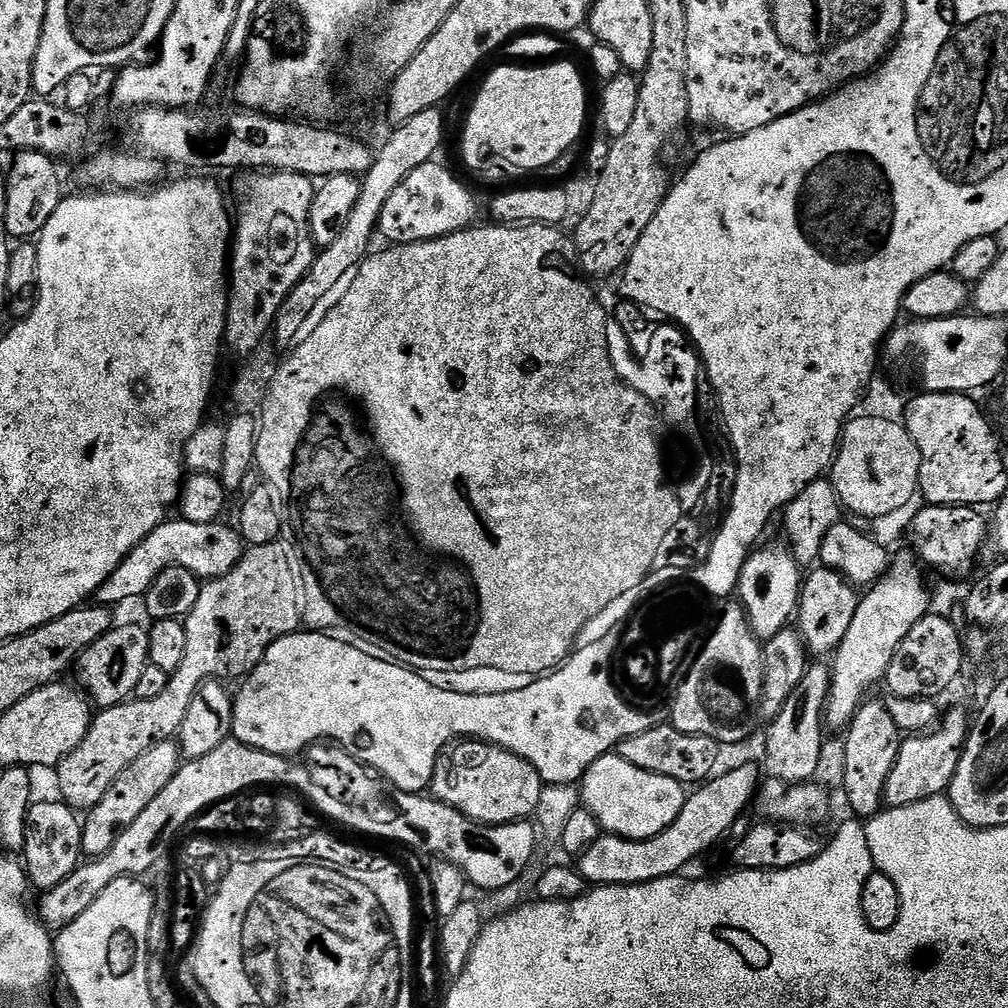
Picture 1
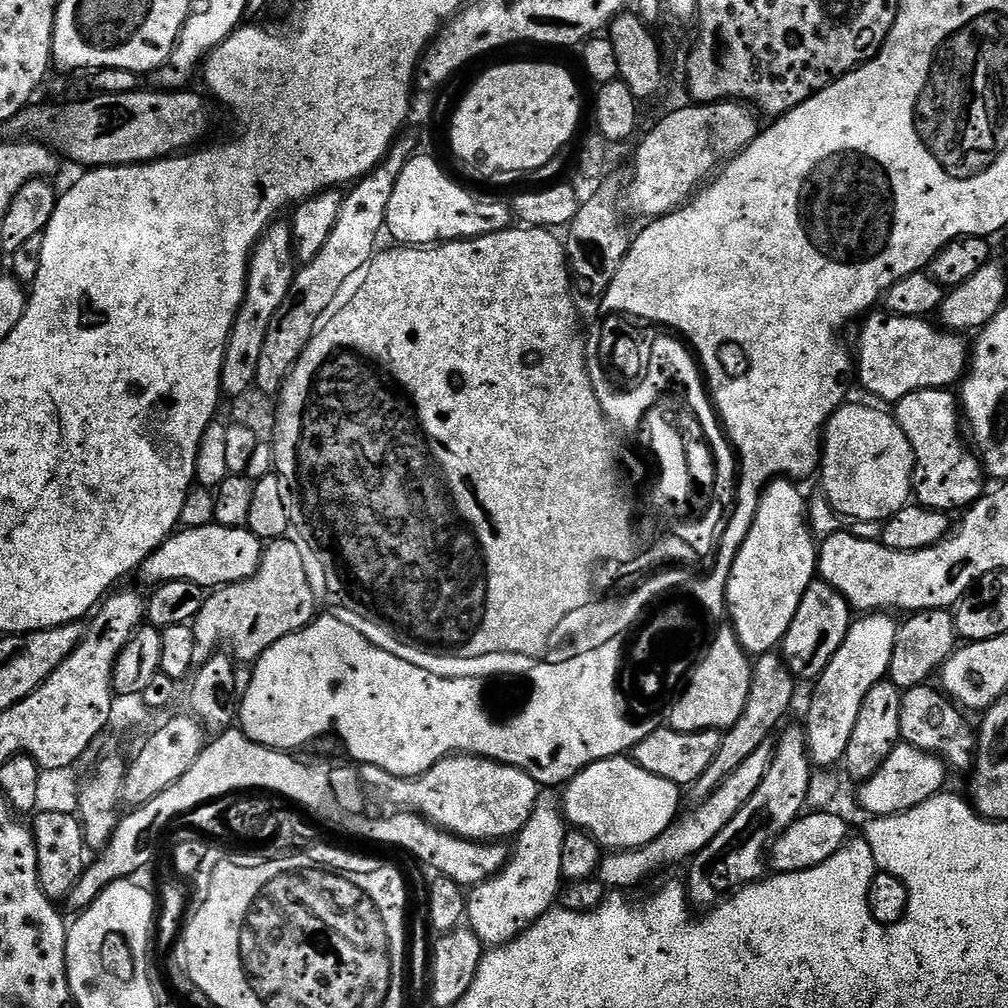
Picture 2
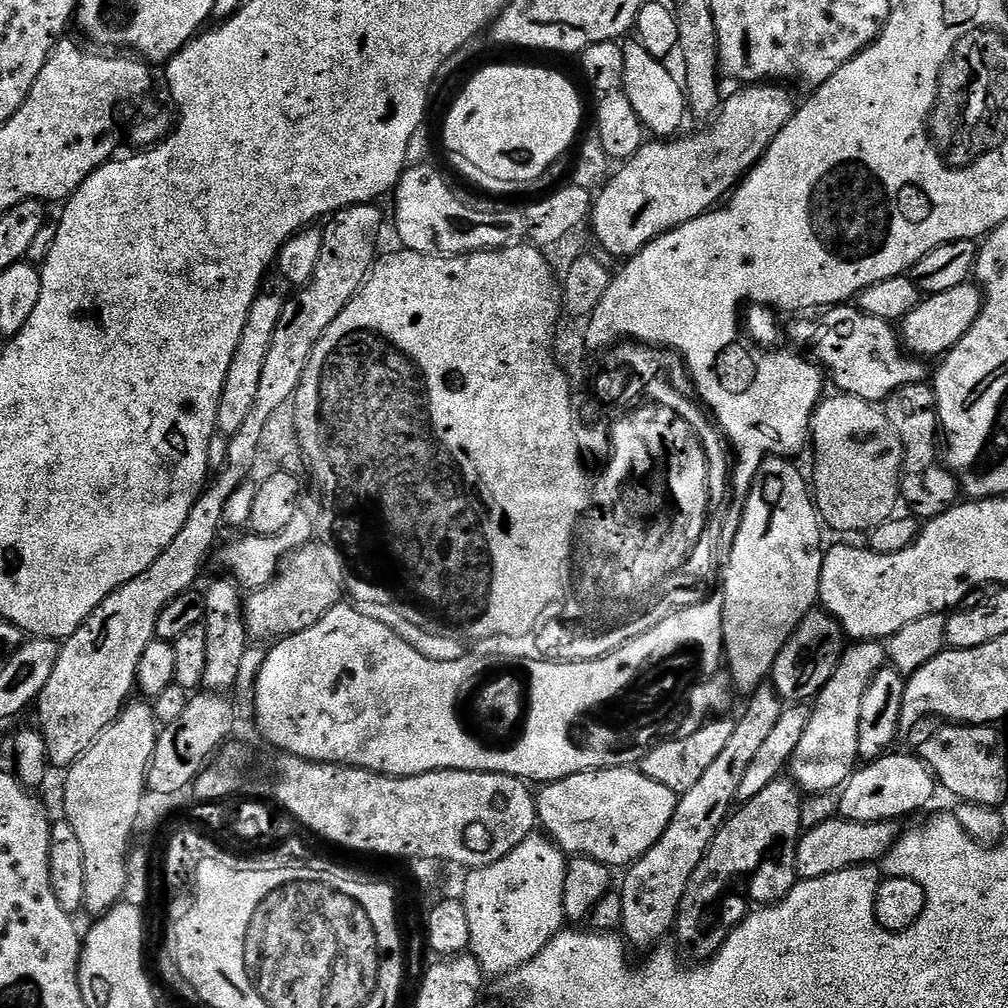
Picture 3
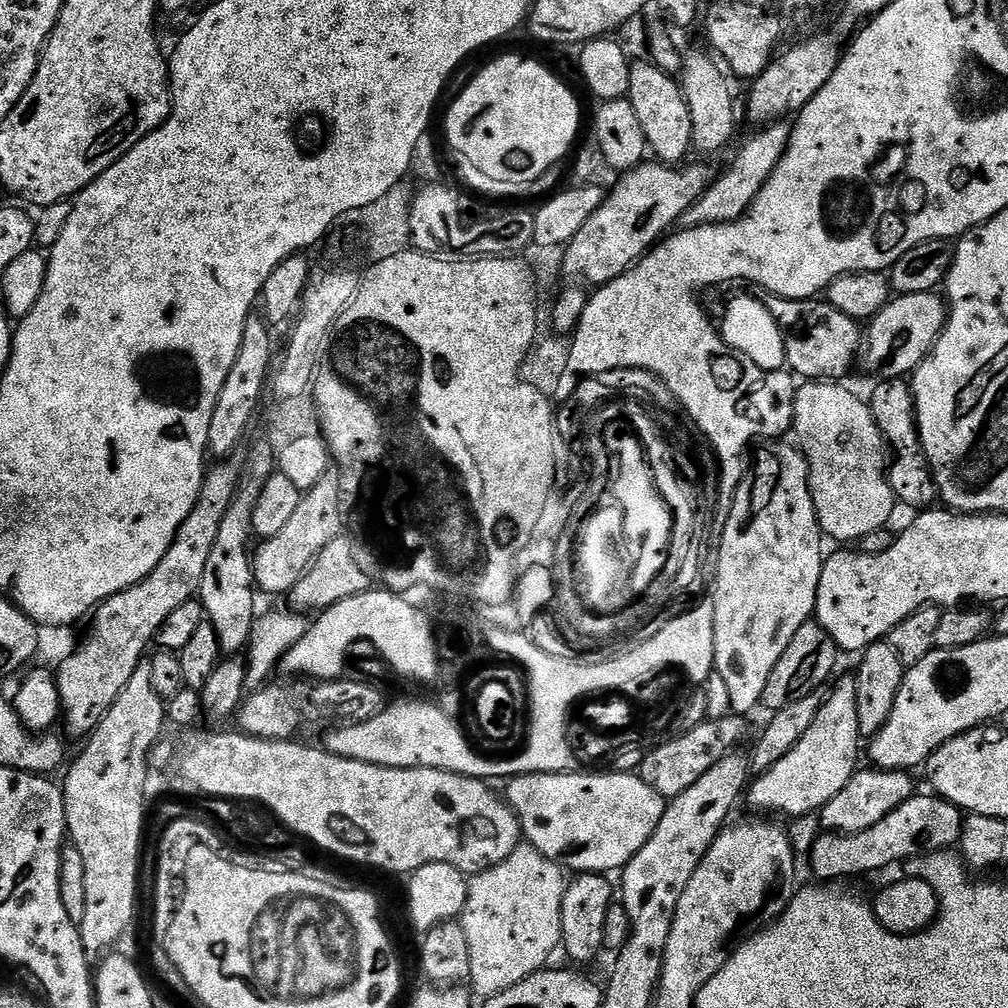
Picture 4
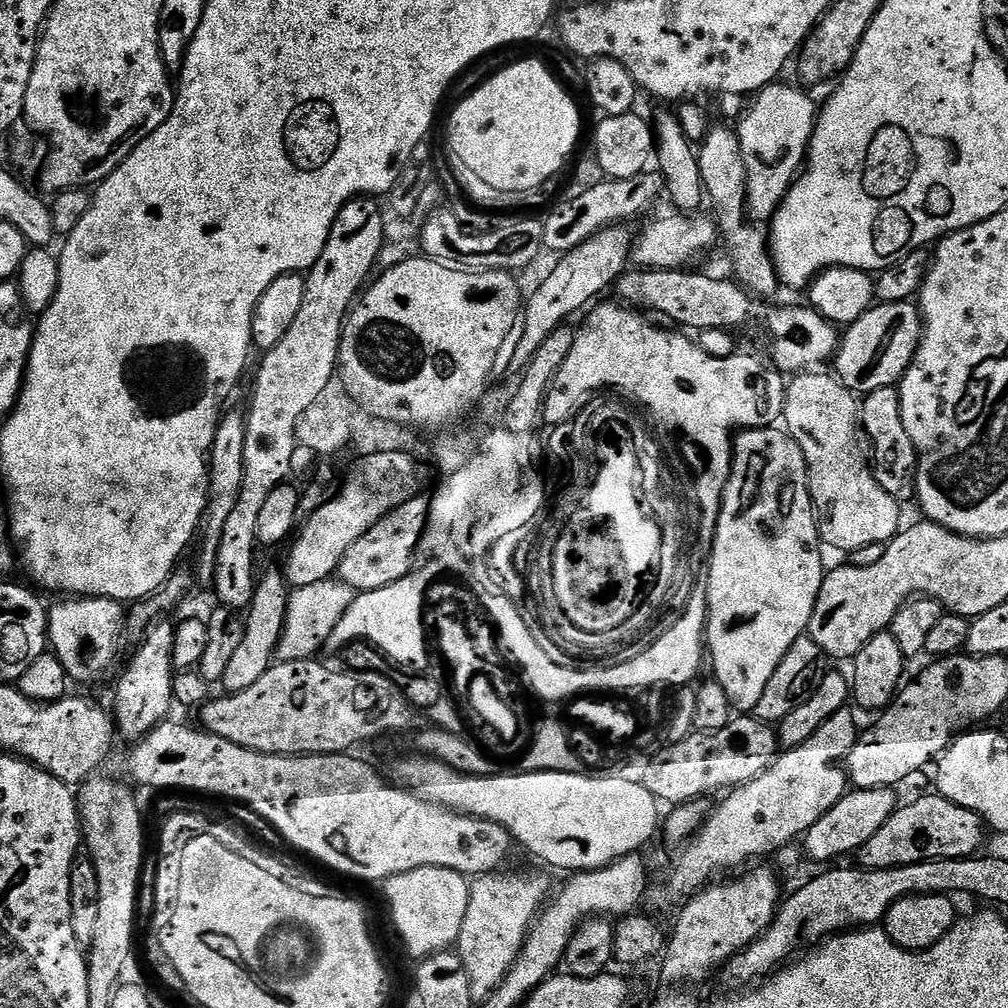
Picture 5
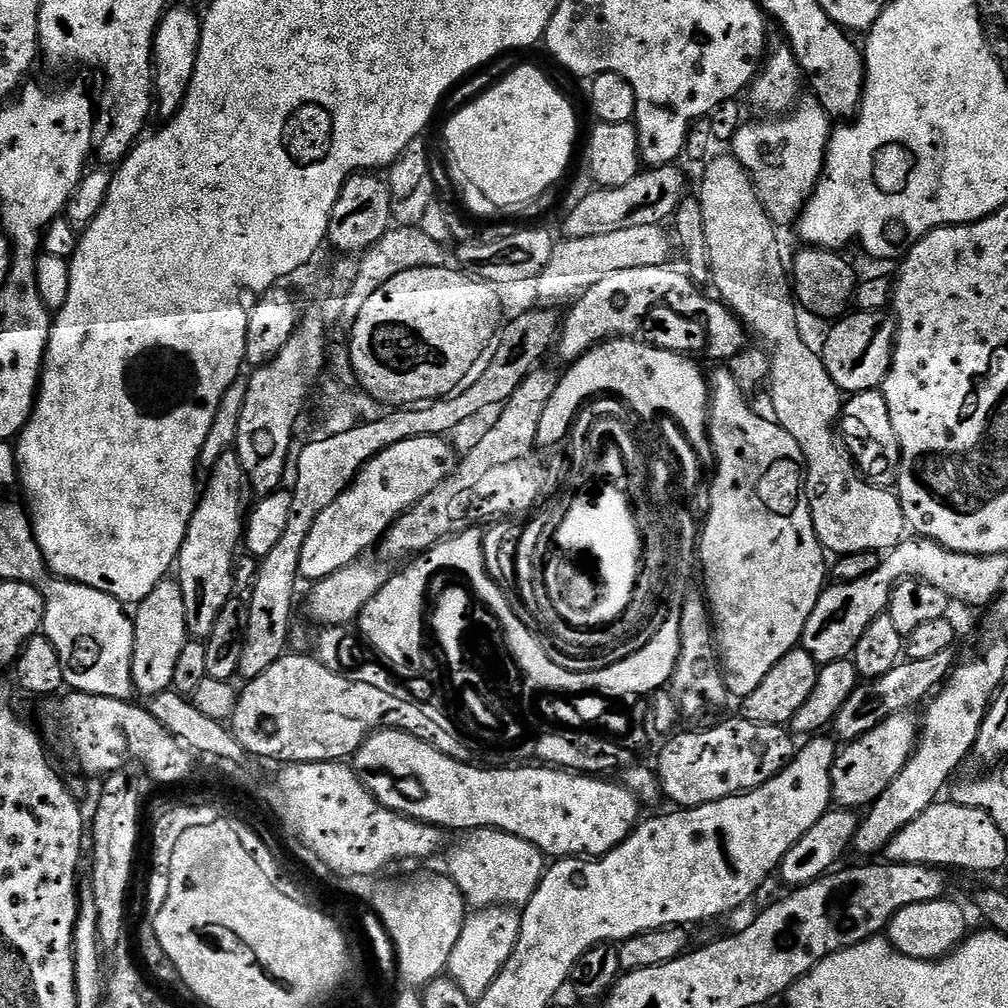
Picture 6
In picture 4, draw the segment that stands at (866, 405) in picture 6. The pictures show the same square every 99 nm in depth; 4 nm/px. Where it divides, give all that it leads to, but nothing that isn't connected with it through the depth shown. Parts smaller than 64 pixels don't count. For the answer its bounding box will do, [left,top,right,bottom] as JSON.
[870,379,934,510]

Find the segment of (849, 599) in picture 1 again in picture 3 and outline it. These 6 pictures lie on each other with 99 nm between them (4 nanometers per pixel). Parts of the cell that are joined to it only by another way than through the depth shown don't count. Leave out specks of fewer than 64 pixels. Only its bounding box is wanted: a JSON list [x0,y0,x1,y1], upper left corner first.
[770,610,846,702]

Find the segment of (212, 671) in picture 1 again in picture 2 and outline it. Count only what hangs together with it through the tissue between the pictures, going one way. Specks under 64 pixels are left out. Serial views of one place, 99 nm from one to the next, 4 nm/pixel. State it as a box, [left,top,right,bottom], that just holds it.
[192,539,318,662]

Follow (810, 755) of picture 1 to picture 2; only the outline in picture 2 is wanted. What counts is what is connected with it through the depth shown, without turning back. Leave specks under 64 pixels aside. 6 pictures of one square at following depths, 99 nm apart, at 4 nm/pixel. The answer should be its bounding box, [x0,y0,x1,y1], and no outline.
[686,728,814,905]

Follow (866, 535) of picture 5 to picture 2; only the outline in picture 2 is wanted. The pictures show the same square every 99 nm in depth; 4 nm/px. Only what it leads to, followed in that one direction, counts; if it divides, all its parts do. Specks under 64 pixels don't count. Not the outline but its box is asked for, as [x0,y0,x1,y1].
[818,402,916,520]

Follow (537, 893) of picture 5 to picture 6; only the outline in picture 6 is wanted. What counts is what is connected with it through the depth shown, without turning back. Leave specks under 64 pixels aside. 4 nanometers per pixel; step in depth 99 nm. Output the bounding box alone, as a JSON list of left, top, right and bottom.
[447,906,520,1002]

